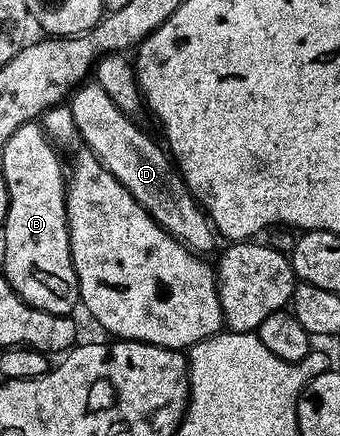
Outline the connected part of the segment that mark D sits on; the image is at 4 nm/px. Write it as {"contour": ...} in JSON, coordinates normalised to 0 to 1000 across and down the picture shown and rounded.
{"contour":[[[247,190],[209,216],[203,239],[215,255],[215,282],[232,303],[232,323],[309,385],[332,399],[438,484],[438,493],[497,539],[521,546],[565,580],[609,585],[638,555],[638,534],[582,461],[562,450],[535,404],[509,376],[494,344],[468,333],[421,296],[394,287],[388,271],[362,259],[341,236],[282,190]]]}

